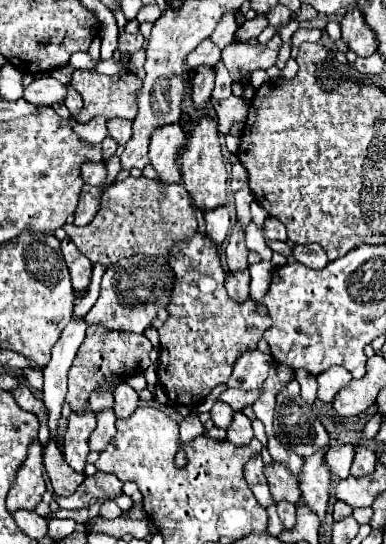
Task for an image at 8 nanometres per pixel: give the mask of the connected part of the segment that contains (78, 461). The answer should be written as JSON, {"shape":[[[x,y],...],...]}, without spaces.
{"shape":[[[87,410],[83,416],[71,414],[67,424],[67,434],[63,438],[63,452],[65,462],[79,474],[83,474],[83,468],[87,464],[89,456],[89,436],[97,424],[97,418],[91,410]]]}

